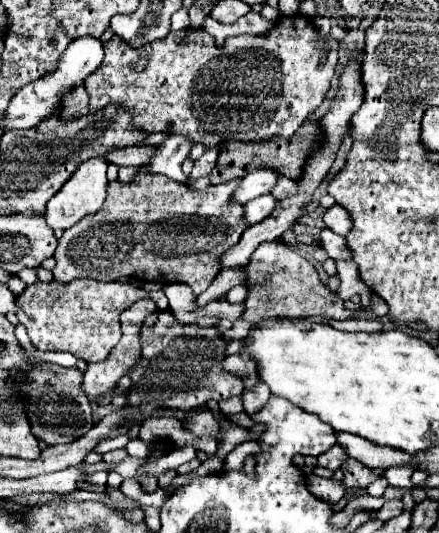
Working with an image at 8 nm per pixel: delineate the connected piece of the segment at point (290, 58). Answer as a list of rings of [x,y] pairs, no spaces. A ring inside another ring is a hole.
[[[283,16],[281,20],[277,20],[277,24],[267,36],[249,34],[247,44],[223,44],[221,48],[215,44],[213,36],[201,30],[171,32],[165,40],[147,44],[141,49],[133,49],[117,36],[113,36],[113,40],[105,44],[105,60],[101,68],[85,80],[85,90],[89,94],[89,112],[95,114],[97,110],[103,110],[105,106],[117,102],[131,112],[133,126],[143,130],[147,136],[157,132],[163,132],[167,136],[181,134],[193,144],[203,144],[205,152],[193,164],[191,178],[209,176],[217,162],[221,142],[263,142],[275,136],[291,138],[305,122],[305,118],[321,106],[337,64],[337,42],[333,40],[335,38],[331,34],[319,34],[311,20],[305,16]],[[319,40],[331,40],[331,50],[325,62],[321,60]],[[144,55],[147,55],[149,60],[145,68],[137,72],[131,68],[131,63]]]

